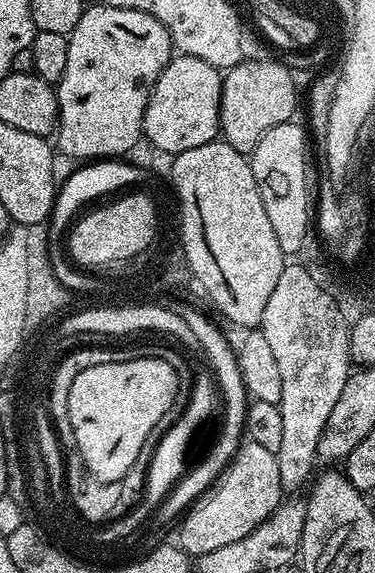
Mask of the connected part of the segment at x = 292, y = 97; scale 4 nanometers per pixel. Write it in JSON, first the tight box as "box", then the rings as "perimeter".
{"box":[221,58,299,155],"perimeter":[[[257,58],[254,62],[250,60],[242,60],[237,66],[224,71],[221,79],[221,129],[223,140],[227,144],[231,144],[231,148],[235,148],[243,155],[250,155],[255,148],[255,144],[259,144],[259,140],[263,136],[263,132],[275,128],[275,124],[283,124],[290,121],[294,117],[293,114],[297,110],[297,96],[299,90],[291,82],[291,72],[288,65],[281,62],[268,62],[265,58]]]}

